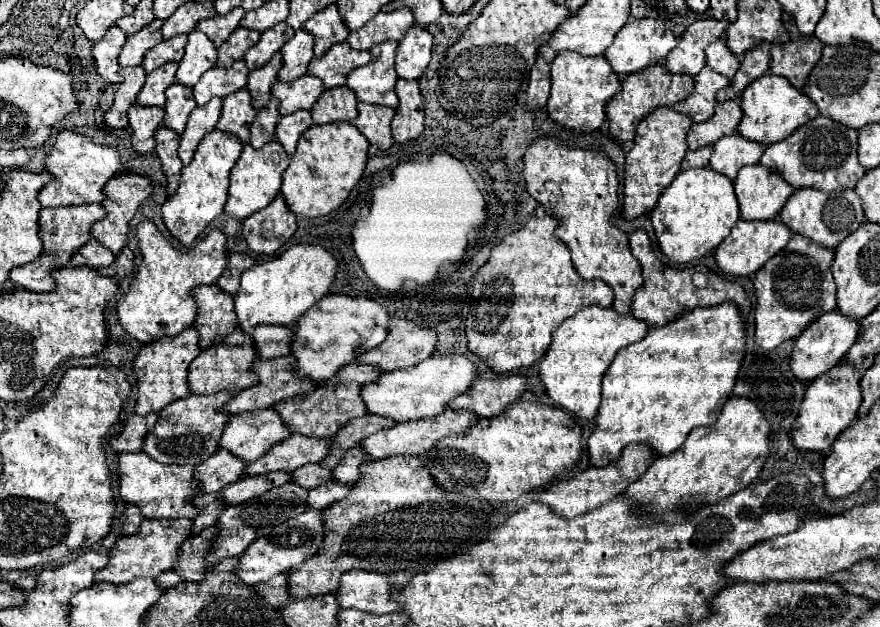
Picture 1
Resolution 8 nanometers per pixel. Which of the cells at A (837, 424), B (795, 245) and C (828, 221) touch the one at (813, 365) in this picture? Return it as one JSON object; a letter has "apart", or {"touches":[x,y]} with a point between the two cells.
{"A":{"touches":[823,373]},"B":{"touches":[813,322]},"C":"apart"}

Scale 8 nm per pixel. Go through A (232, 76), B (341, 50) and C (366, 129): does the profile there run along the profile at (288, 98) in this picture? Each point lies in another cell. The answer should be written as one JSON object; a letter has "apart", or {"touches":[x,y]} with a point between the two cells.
{"A":"apart","B":{"touches":[317,77]},"C":"apart"}

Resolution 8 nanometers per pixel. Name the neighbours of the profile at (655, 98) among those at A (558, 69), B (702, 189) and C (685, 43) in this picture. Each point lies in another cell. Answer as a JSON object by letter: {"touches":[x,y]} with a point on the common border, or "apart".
{"A":{"touches":[611,97]},"B":"apart","C":{"touches":[676,73]}}

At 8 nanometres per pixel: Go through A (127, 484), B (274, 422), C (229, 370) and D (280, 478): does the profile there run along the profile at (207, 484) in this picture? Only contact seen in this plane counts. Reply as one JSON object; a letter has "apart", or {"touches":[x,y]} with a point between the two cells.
{"A":{"touches":[194,478]},"B":{"touches":[233,455]},"C":"apart","D":{"touches":[232,482]}}

